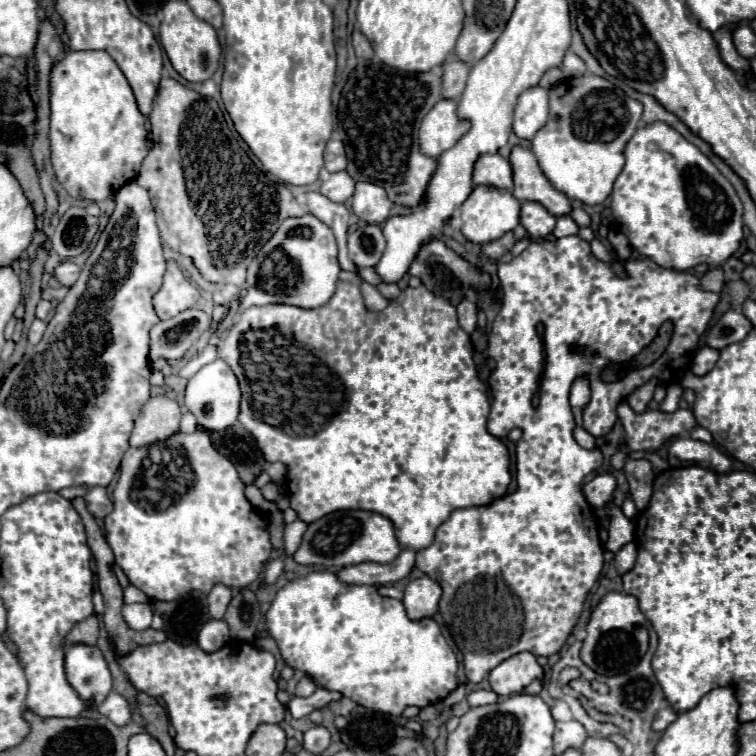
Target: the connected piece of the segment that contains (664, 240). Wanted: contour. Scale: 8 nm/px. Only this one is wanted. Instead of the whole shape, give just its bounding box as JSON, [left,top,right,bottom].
[612,122,742,270]

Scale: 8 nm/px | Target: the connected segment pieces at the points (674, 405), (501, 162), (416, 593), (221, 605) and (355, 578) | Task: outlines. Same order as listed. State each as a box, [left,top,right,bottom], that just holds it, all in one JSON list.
[[659,386,682,413],[472,154,512,188],[404,576,442,620],[208,584,232,618],[336,548,416,586]]

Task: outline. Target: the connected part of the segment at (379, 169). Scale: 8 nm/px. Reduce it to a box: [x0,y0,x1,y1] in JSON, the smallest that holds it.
[336,58,442,206]

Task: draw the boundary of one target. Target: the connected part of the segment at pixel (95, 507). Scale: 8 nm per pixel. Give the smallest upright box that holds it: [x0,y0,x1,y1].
[84,486,112,518]

